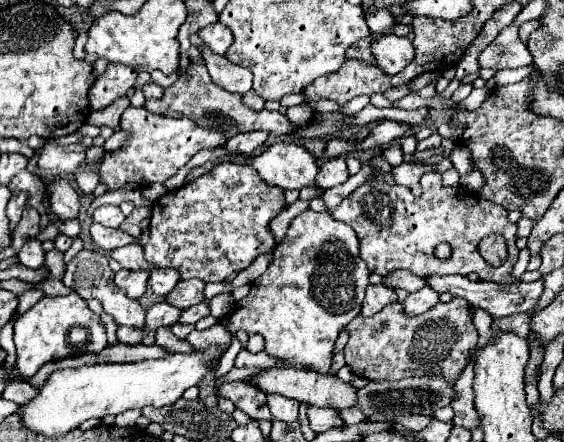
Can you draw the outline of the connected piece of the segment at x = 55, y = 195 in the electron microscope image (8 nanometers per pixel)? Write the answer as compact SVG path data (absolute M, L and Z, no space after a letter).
M56 178L54 182L48 182L52 196L50 196L50 206L52 212L60 220L76 220L80 212L80 198L76 190L62 178Z

